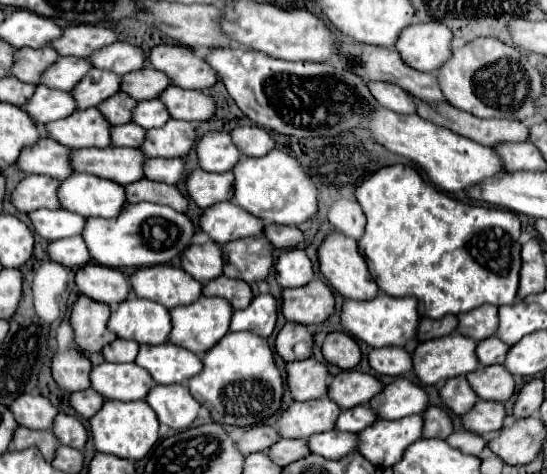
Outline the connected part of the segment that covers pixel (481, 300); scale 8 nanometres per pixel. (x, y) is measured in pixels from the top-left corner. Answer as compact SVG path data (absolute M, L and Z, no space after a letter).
M391 165L391 167L383 167L379 169L379 173L373 173L371 177L367 177L367 181L363 181L363 185L359 185L359 189L355 189L355 197L367 217L367 225L365 225L365 233L363 237L357 241L359 243L359 251L365 257L367 265L369 265L369 273L371 273L371 263L373 263L373 279L377 283L377 287L393 297L417 297L419 301L419 315L421 317L429 317L429 319L439 319L445 317L447 313L451 315L459 315L459 313L467 313L475 307L481 307L485 303L491 305L509 305L515 301L517 295L517 287L519 287L519 269L521 269L521 243L519 243L519 219L513 211L505 211L505 209L495 209L495 207L481 207L481 205L467 205L461 203L453 197L449 197L447 193L439 191L437 187L433 187L431 183L423 181L421 175L407 167L407 165Z

